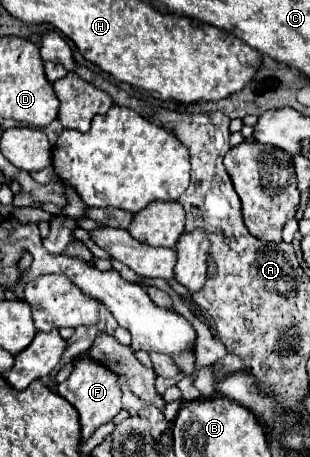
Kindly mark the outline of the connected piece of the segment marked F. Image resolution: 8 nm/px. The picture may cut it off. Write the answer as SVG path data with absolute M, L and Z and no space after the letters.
M88 357L76 359L74 371L70 373L70 377L64 383L60 383L56 387L56 391L58 391L58 395L62 395L78 411L80 427L82 427L82 441L92 437L94 431L100 425L110 423L122 409L122 403L120 403L122 391L118 387L118 377L112 371L108 371L106 367L100 367L98 363L90 361Z

